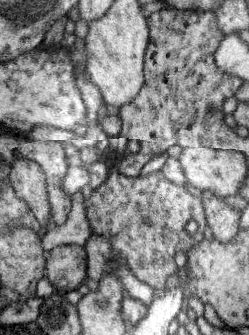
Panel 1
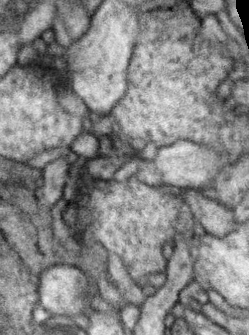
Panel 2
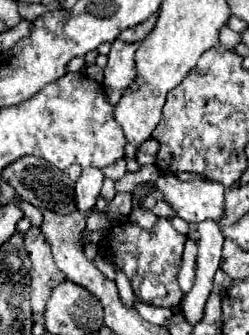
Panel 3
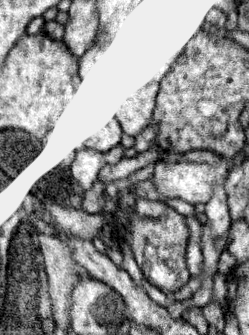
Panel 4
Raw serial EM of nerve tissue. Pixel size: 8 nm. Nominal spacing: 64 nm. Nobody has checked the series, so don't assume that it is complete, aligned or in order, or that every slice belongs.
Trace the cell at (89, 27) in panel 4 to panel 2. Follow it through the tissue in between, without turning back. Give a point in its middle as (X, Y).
(73, 23)

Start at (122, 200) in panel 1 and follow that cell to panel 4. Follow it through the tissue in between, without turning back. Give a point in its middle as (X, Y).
(164, 242)

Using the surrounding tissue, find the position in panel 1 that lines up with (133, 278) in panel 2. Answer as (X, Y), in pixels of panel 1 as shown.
(143, 275)

